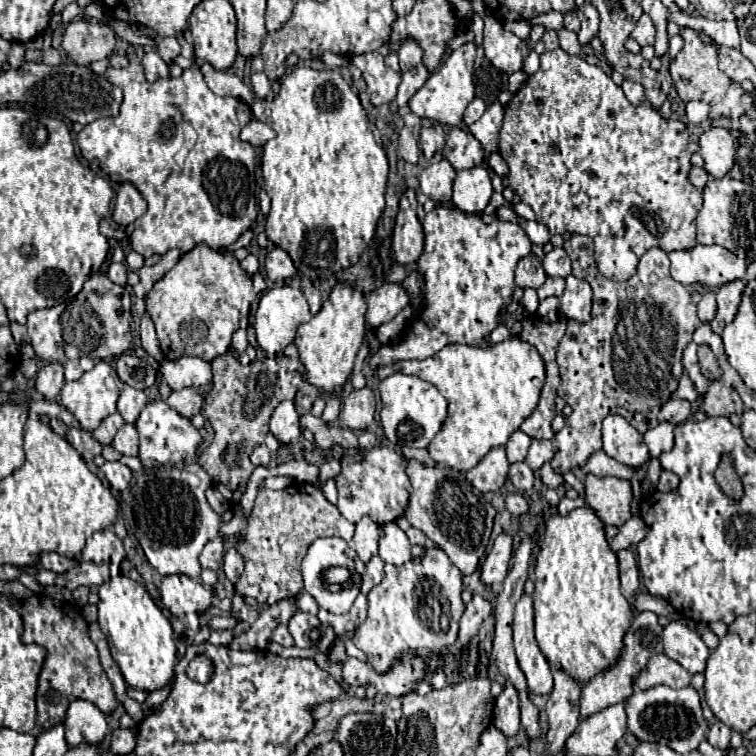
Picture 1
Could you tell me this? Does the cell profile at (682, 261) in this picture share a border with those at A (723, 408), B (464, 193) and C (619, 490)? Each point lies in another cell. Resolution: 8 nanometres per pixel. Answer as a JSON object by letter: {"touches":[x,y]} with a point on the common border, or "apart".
{"A":"apart","B":"apart","C":"apart"}

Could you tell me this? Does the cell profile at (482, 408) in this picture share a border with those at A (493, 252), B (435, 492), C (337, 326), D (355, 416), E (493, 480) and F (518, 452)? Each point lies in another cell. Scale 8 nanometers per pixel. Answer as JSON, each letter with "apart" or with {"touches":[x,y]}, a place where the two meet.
{"A":{"touches":[440,350]},"B":{"touches":[450,467]},"C":"apart","D":"apart","E":{"touches":[484,456]},"F":{"touches":[510,435]}}

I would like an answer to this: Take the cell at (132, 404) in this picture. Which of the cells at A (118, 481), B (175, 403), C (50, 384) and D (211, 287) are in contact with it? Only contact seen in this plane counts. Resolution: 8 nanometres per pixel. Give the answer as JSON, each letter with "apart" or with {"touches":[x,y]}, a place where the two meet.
{"A":"apart","B":"apart","C":"apart","D":"apart"}

